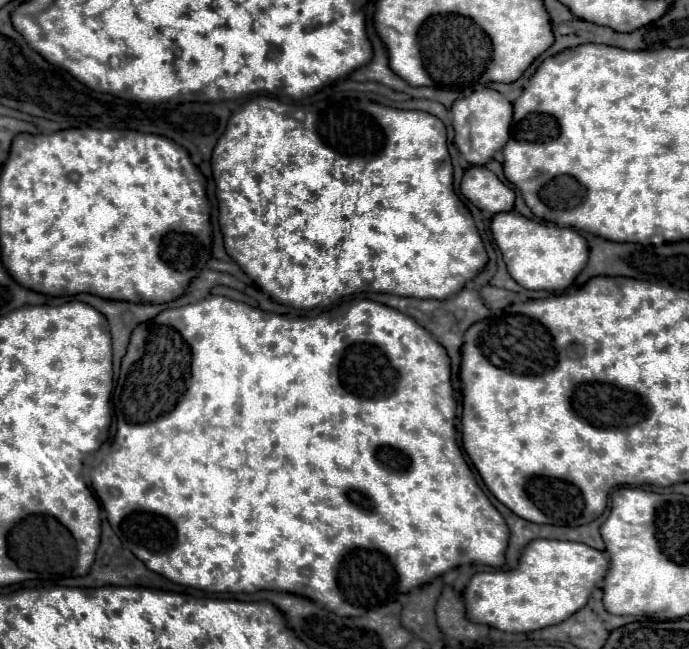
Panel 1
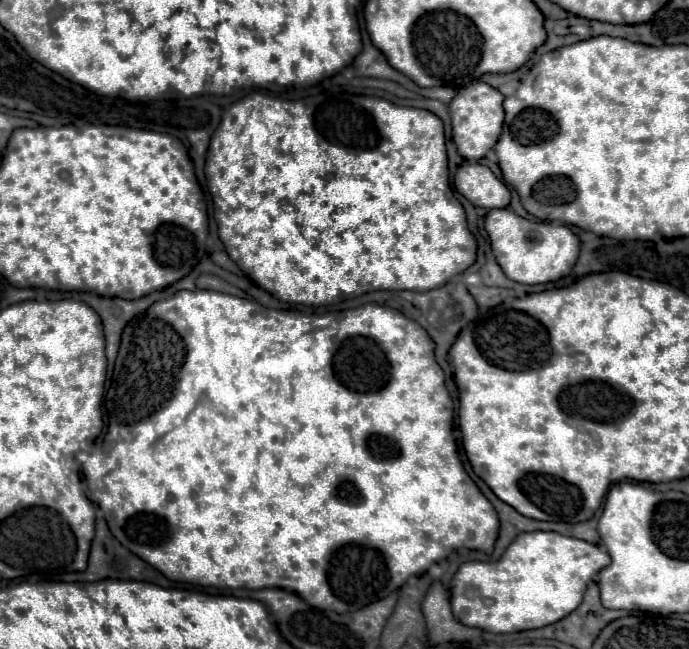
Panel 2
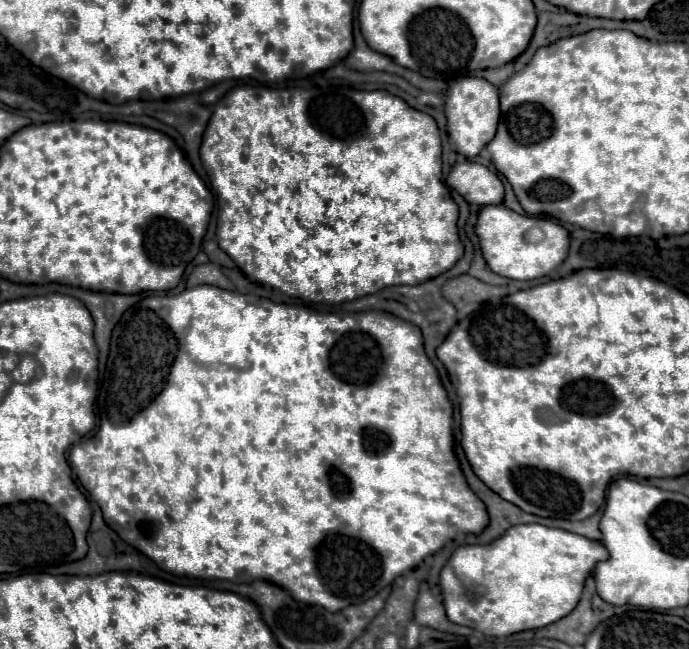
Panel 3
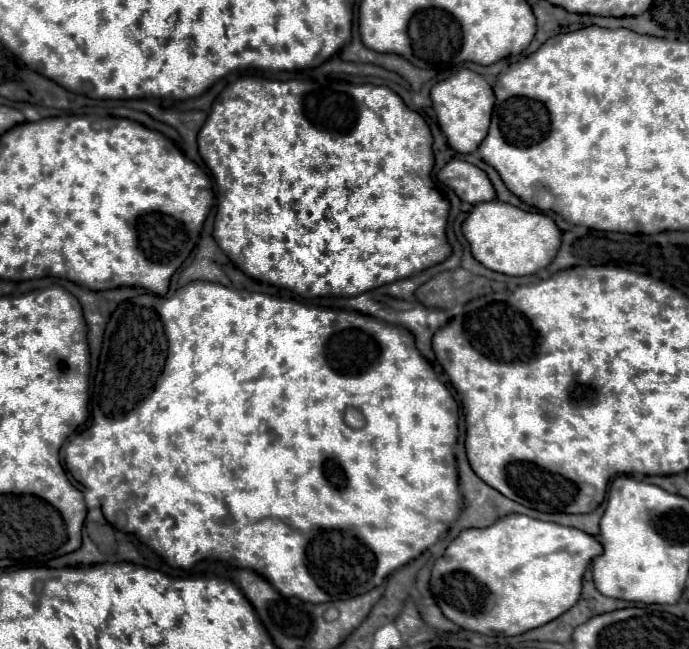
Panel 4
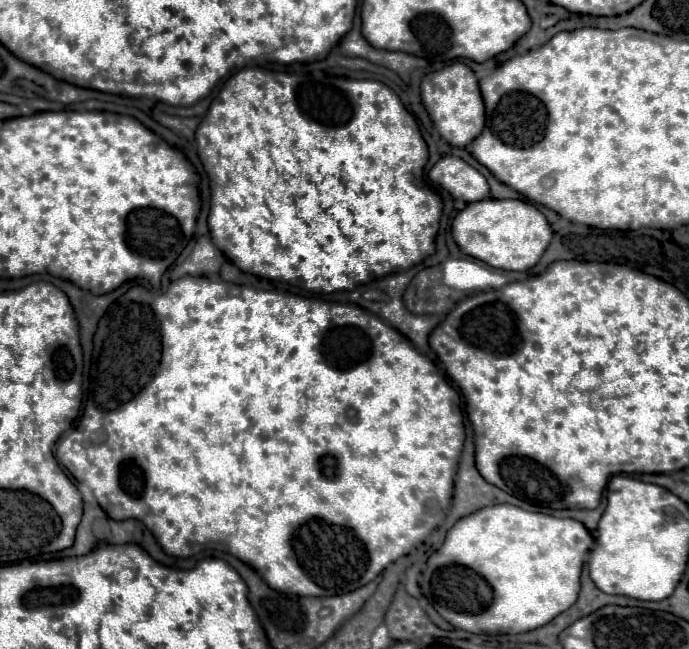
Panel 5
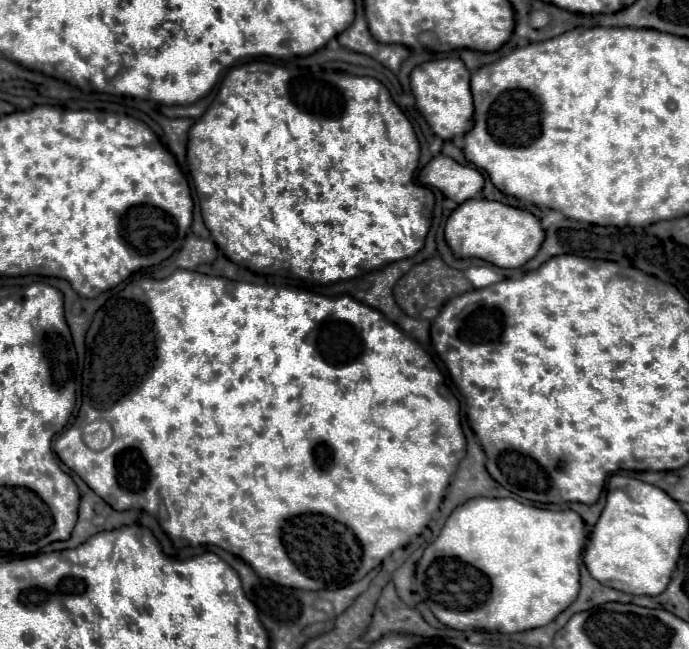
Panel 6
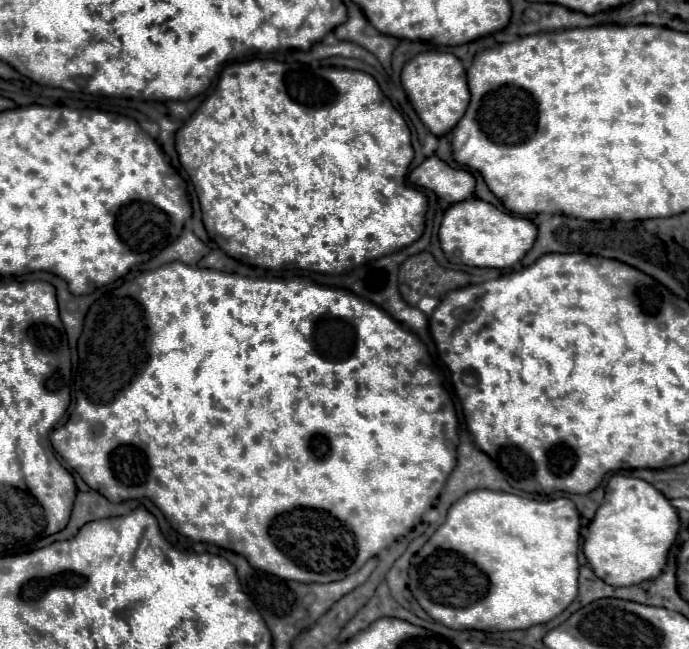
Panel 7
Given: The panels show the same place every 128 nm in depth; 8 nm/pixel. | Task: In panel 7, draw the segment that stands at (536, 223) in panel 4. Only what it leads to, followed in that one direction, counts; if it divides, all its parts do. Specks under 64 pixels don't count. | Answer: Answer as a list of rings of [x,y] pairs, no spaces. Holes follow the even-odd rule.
[[[468,198],[460,204],[452,204],[440,224],[440,246],[452,264],[480,266],[480,268],[508,268],[524,258],[536,240],[536,226],[520,216],[498,210],[496,206]]]

